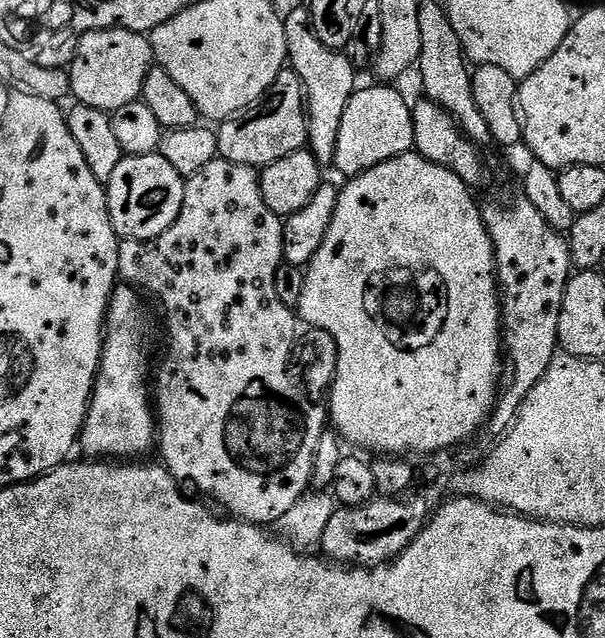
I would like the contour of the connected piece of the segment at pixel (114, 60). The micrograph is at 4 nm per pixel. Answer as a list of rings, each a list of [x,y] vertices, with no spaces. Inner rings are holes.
[[[130,29],[87,31],[87,35],[79,39],[79,47],[67,66],[69,92],[76,104],[95,107],[111,115],[119,107],[127,107],[127,103],[140,98],[143,83],[154,65],[153,44],[146,34]]]

